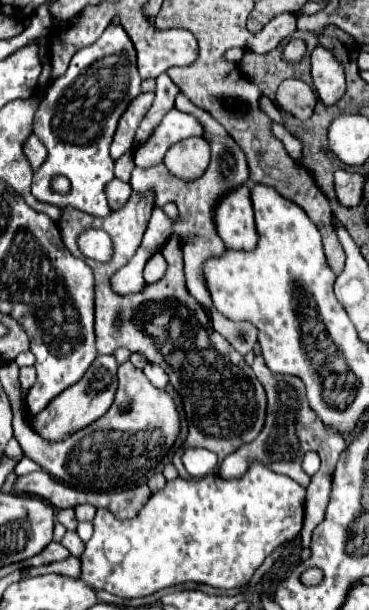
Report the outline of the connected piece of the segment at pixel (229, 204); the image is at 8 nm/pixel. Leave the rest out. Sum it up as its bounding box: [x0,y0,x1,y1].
[213,184,257,250]

